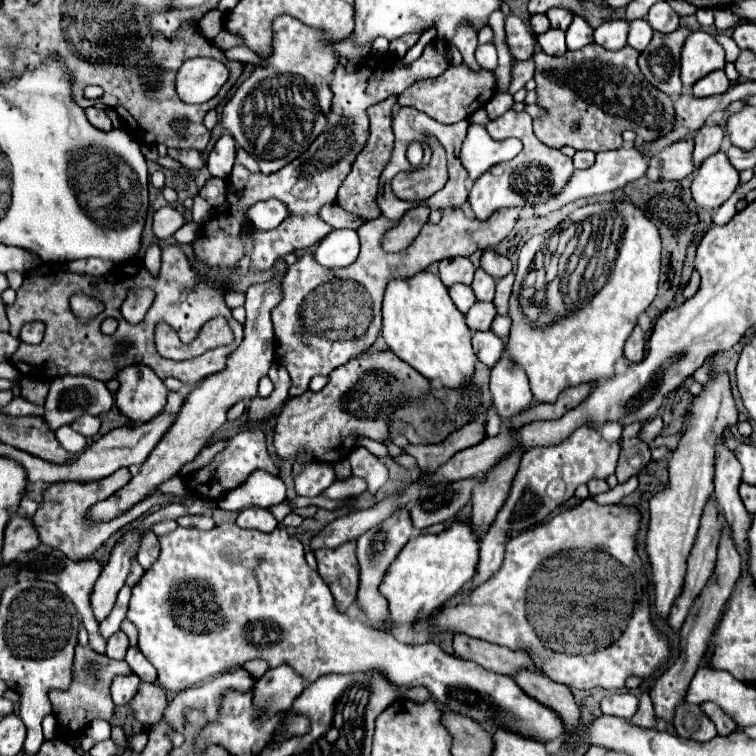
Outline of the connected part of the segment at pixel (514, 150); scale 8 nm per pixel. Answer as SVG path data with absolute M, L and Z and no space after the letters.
M471 124L467 138L461 146L461 164L469 172L471 180L477 180L491 166L513 160L522 150L522 143L516 138L508 138L503 142L493 140L481 124Z

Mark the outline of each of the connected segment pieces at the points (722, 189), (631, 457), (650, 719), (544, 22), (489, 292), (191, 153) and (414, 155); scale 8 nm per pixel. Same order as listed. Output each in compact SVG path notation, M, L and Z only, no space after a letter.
M717 152L705 158L701 168L697 170L691 184L693 200L701 208L715 210L735 192L737 184L739 184L739 172L731 166L727 154Z
M629 424L623 430L623 438L621 438L621 456L617 462L617 480L625 482L627 478L639 474L639 470L651 460L651 450L649 444L641 442L639 432L641 432L641 424Z
M649 690L643 692L641 702L639 702L639 710L631 718L631 724L637 724L639 728L653 728L655 726L655 710L653 710L653 702L649 698Z
M533 14L531 16L531 30L535 32L535 34L543 34L543 32L547 32L551 26L549 26L549 20L547 20L547 16L545 14Z
M477 270L475 272L475 280L471 284L475 296L479 302L493 302L495 296L495 278L491 278L485 270Z
M169 148L167 154L169 154L173 160L181 162L181 164L183 164L185 168L189 168L191 172L193 172L193 170L199 170L199 168L205 166L203 156L201 156L199 150L175 150L175 148Z
M411 142L407 150L407 158L413 167L418 167L423 158L423 146L419 142Z

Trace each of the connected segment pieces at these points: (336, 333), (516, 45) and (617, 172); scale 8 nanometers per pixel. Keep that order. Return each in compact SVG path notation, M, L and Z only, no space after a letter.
M463 208L445 210L439 224L427 222L421 228L421 232L417 234L417 238L413 240L413 244L409 244L409 248L405 248L403 252L397 252L397 254L389 254L381 248L381 238L385 236L387 230L391 230L395 226L395 222L385 220L385 218L375 218L375 220L365 222L357 230L357 234L361 238L361 252L359 252L359 258L351 266L347 266L347 268L323 268L321 264L317 264L317 260L311 252L303 254L293 266L287 268L285 280L281 284L283 298L277 304L277 308L273 308L273 312L271 312L271 322L273 322L275 338L277 338L277 350L275 350L277 362L281 366L285 366L289 376L291 376L289 394L301 396L303 392L309 390L309 382L313 376L329 374L337 366L347 364L349 360L357 358L367 348L371 348L371 344L377 340L377 336L381 332L383 292L385 292L385 286L393 278L411 278L417 272L425 270L429 264L439 262L443 258L457 258L457 256L469 258L477 250L487 250L487 248L499 244L513 230L515 222L519 220L519 214L521 214L521 208L501 208L501 210L493 212L493 216L489 220L483 222L483 220L467 218L463 214Z
M517 16L505 18L505 42L513 60L529 60L535 52L535 36Z
M635 146L613 150L613 152L599 152L597 158L595 158L595 164L591 168L587 168L587 170L575 170L573 176L569 178L569 184L565 184L565 188L557 196L551 196L545 204L533 206L533 218L543 218L543 216L563 208L565 204L569 204L573 200L579 200L579 198L613 192L613 190L625 186L627 182L633 182L633 180L645 176L647 164L649 164L649 156L643 156Z

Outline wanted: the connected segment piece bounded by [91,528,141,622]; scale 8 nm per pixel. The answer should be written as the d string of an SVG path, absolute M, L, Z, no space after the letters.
M141 528L131 530L125 536L125 540L113 548L111 560L107 562L99 580L95 582L95 588L91 592L91 608L93 608L97 622L105 620L109 616L113 604L115 604L117 592L123 588L125 578L129 574L131 558L137 556L139 538L141 538Z

